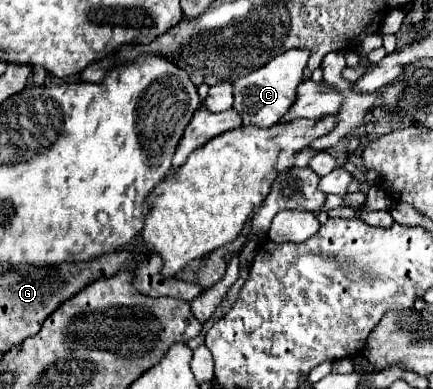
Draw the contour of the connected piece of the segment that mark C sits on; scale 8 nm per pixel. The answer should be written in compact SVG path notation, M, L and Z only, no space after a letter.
M291 49L291 51L277 55L261 69L233 83L235 85L233 109L241 113L245 127L247 125L273 127L281 121L287 109L291 109L291 105L297 101L297 87L303 83L303 71L307 67L307 59L309 59L309 49Z

